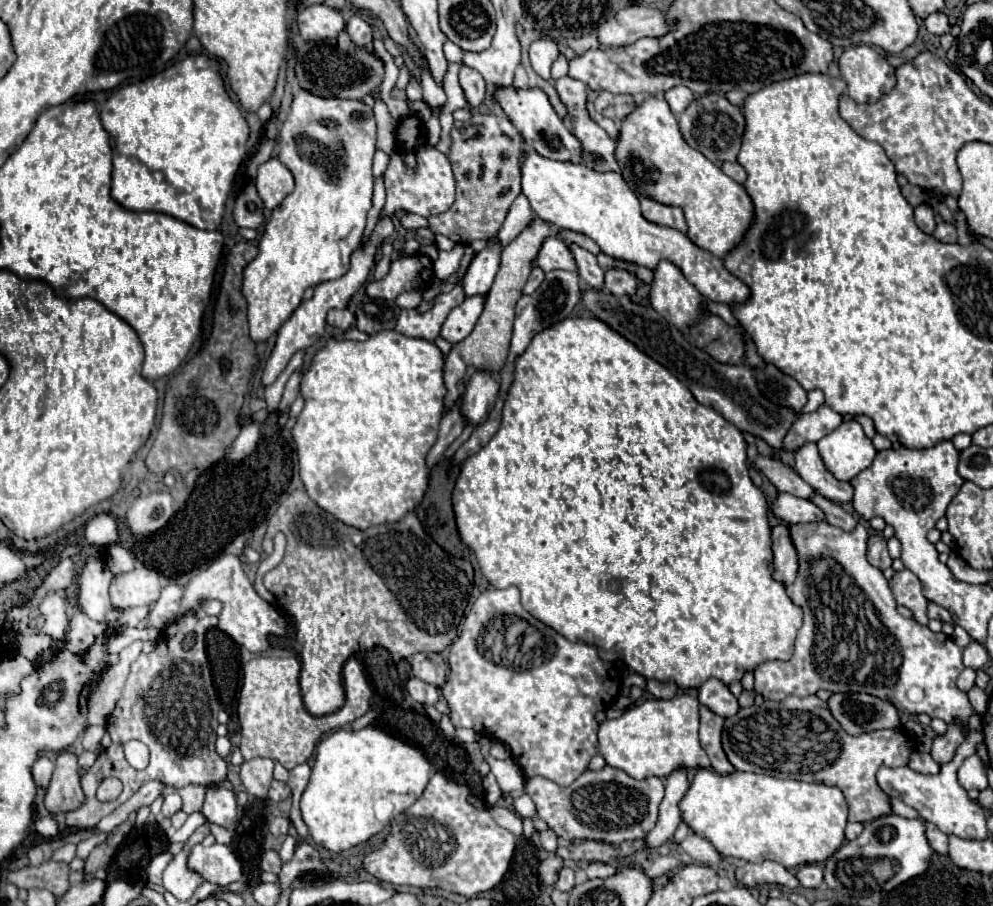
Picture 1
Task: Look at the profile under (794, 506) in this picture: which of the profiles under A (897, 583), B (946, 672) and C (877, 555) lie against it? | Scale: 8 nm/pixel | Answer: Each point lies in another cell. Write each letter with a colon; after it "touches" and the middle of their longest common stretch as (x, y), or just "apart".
A: apart
B: touches (806, 522)
C: apart

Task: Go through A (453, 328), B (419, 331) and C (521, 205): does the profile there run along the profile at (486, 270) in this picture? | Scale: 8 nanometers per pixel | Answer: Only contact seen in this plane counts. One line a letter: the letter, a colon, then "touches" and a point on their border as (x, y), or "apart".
A: touches (476, 294)
B: touches (462, 288)
C: touches (500, 241)

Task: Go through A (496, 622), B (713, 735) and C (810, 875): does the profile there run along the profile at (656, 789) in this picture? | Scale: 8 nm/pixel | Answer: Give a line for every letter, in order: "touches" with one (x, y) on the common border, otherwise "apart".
A: touches (557, 783)
B: apart
C: apart

